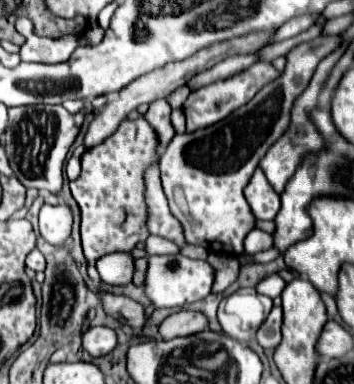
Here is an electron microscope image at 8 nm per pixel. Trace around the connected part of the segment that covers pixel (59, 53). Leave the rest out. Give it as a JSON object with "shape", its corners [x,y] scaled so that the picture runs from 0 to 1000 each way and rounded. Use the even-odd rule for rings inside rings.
{"shape":[[[54,44],[45,73],[56,89],[73,96],[71,115],[59,120],[54,141],[65,161],[127,161],[127,167],[161,167],[184,161],[223,120],[257,120],[251,99],[189,89],[172,99],[127,99],[93,86],[93,63],[76,44]]]}

